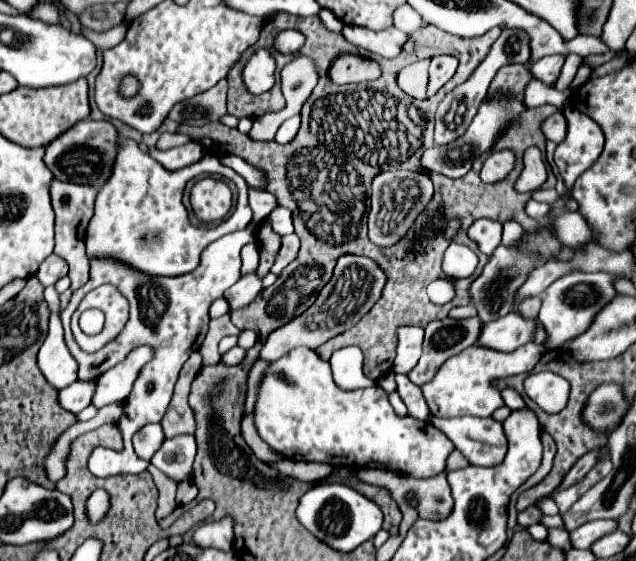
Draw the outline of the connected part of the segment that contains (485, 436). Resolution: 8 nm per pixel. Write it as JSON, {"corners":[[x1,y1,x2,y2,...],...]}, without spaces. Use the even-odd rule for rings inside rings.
{"corners":[[431,417,429,423,444,433,453,445,467,457,471,465,481,465,481,467,493,467,499,465,507,453,507,437,503,431,503,425,495,419,477,419,477,417,457,417,457,419,437,419],[465,425,475,425,475,435,469,433,469,427]]}

